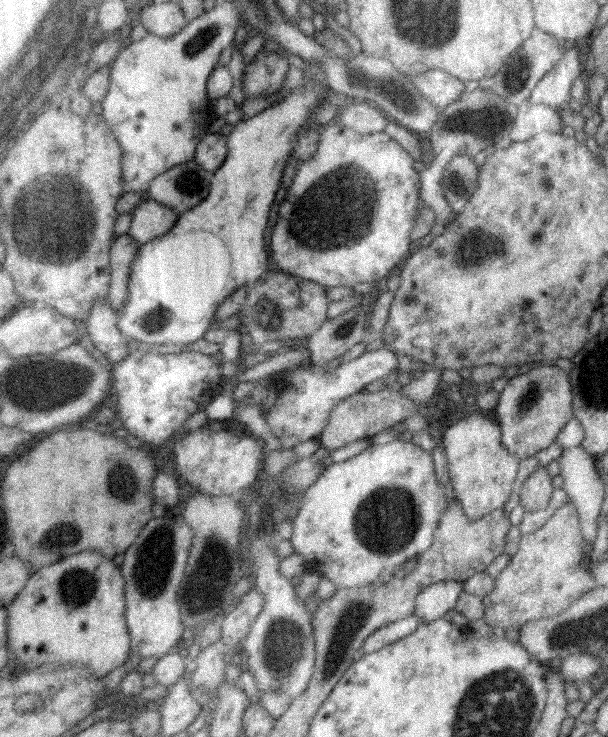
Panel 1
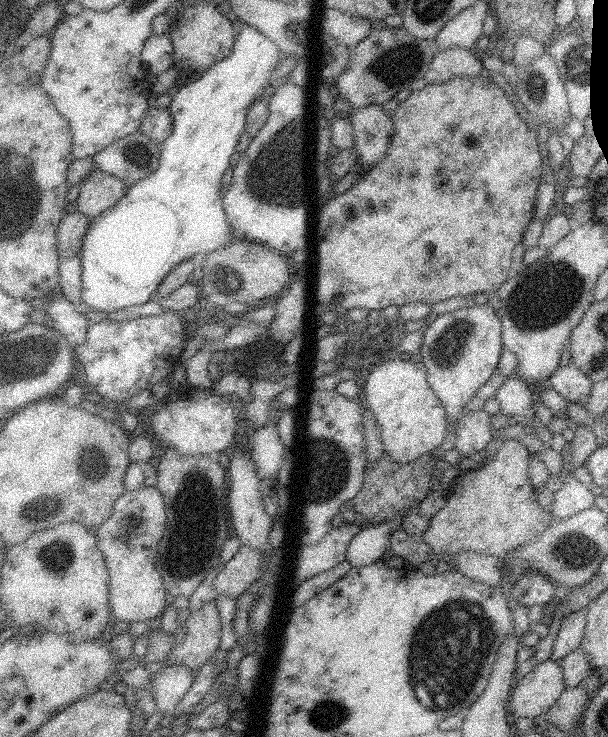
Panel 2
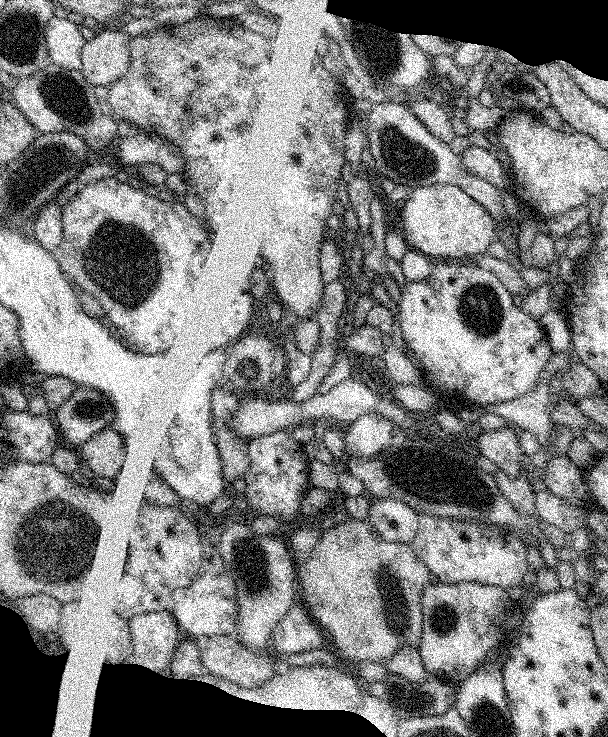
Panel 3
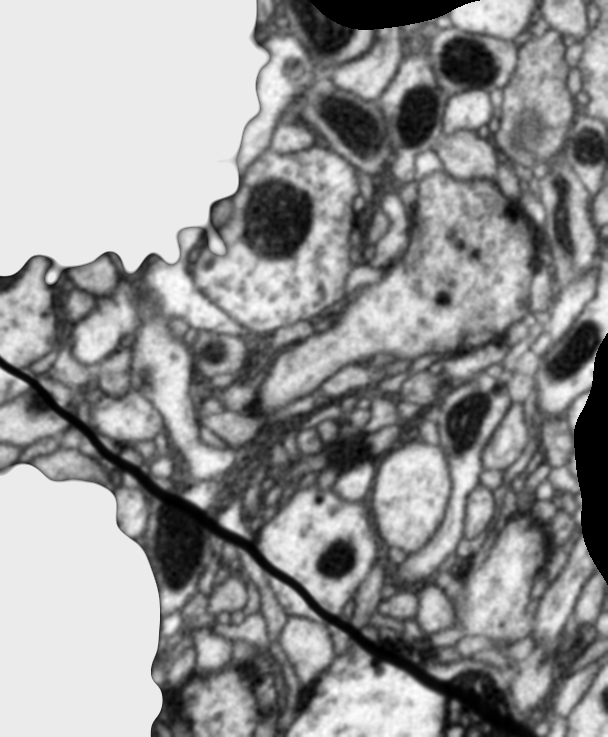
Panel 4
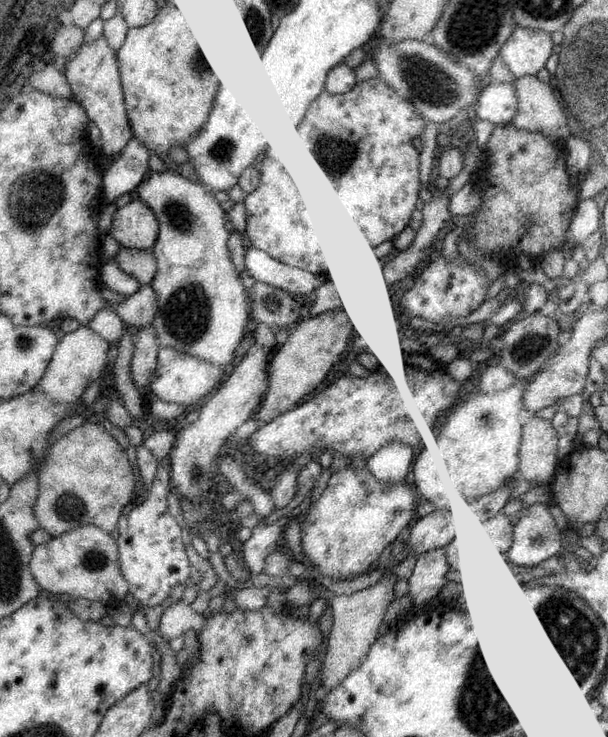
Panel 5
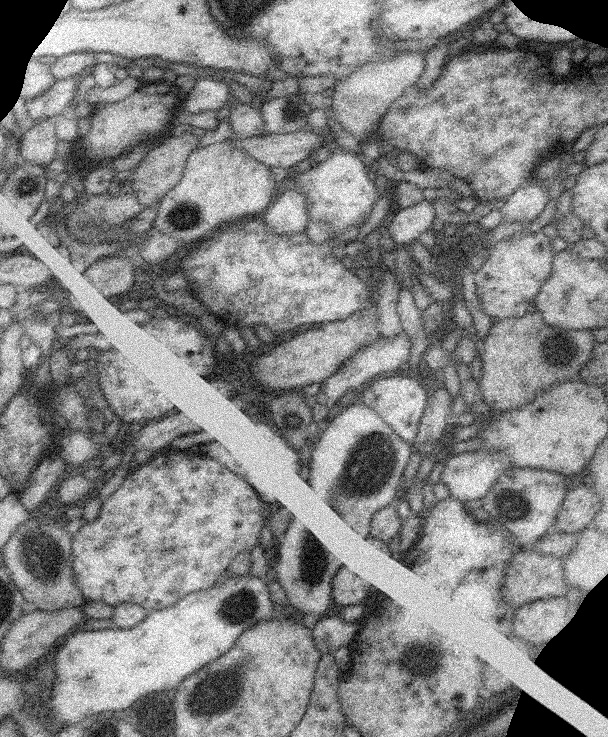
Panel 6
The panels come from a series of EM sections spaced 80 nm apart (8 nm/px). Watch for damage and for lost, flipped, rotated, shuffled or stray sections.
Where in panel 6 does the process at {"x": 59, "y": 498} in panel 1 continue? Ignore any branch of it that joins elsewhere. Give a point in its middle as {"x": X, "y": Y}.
{"x": 521, "y": 353}

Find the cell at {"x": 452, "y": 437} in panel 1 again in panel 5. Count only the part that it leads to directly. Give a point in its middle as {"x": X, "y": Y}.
{"x": 469, "y": 459}

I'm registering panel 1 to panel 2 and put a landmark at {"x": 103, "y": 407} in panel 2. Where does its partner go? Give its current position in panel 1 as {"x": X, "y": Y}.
{"x": 141, "y": 435}

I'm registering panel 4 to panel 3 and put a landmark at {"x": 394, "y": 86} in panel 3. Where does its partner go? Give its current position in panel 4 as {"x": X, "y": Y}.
{"x": 523, "y": 393}

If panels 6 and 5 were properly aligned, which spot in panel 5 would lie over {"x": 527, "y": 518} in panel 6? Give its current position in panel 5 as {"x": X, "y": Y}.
{"x": 13, "y": 341}

